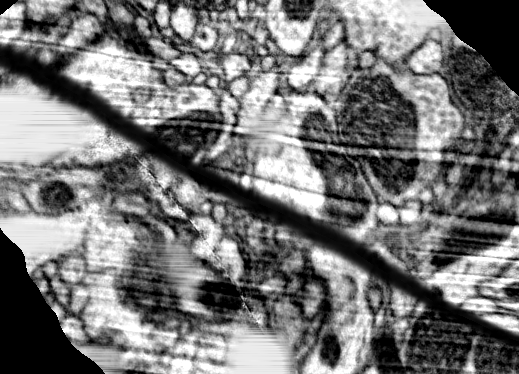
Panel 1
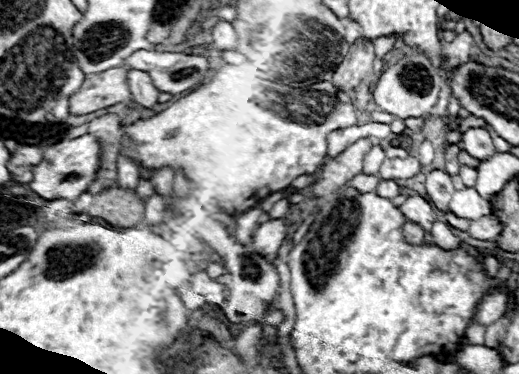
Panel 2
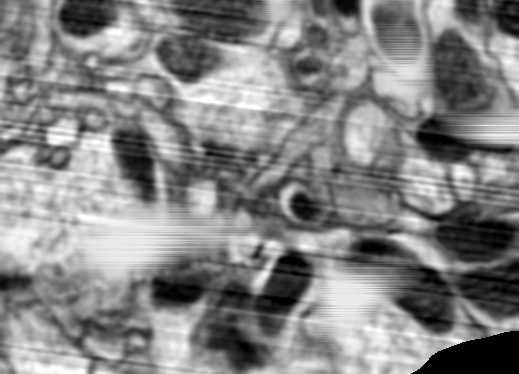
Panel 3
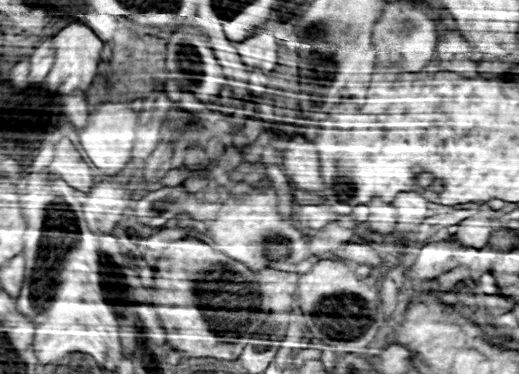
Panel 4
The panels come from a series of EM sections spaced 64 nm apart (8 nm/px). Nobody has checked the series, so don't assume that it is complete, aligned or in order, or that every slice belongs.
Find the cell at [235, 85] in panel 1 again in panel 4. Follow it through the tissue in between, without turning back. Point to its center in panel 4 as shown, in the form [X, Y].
[328, 238]

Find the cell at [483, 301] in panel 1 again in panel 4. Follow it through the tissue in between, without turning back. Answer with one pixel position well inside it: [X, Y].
[9, 278]

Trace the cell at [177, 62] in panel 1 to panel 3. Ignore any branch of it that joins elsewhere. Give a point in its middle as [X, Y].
[62, 132]

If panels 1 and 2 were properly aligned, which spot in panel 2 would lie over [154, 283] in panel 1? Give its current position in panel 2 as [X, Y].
[175, 349]

